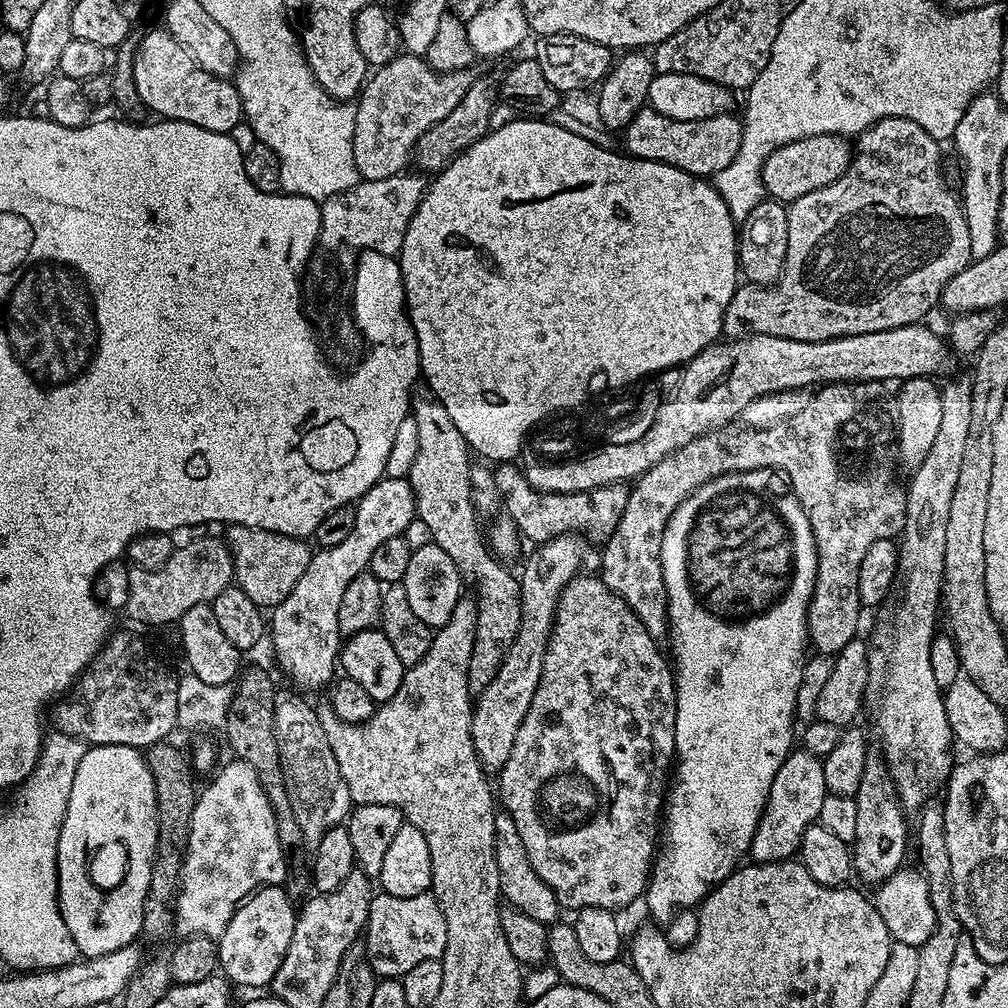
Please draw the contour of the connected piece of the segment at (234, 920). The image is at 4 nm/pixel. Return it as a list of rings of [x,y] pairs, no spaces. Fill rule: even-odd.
[[[265,886],[252,893],[232,915],[226,930],[218,938],[218,968],[233,985],[260,988],[256,990],[264,990],[271,985],[274,974],[278,974],[278,966],[282,966],[282,958],[286,958],[286,950],[290,950],[290,938],[294,938],[298,908],[295,903],[292,905],[291,899],[293,897],[283,887]]]

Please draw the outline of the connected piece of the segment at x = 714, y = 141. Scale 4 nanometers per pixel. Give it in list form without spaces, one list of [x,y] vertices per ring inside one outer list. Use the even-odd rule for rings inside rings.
[[[643,107],[640,113],[628,123],[622,132],[622,148],[629,156],[637,156],[639,160],[653,160],[674,166],[678,170],[688,172],[697,178],[714,178],[718,170],[726,170],[732,161],[734,151],[734,128],[732,132],[731,115],[715,116],[705,120],[691,120],[690,122],[678,122],[674,118],[666,118],[658,114],[653,108]]]

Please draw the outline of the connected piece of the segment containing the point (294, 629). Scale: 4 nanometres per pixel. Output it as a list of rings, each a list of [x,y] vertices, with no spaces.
[[[407,479],[379,480],[373,488],[366,490],[354,507],[354,531],[347,536],[346,542],[313,551],[310,566],[306,566],[302,578],[298,578],[294,590],[290,590],[284,601],[270,612],[270,640],[272,636],[276,656],[285,674],[304,688],[320,688],[333,683],[342,647],[338,605],[342,602],[342,594],[346,594],[346,586],[365,572],[370,554],[378,550],[378,545],[386,542],[386,538],[402,536],[417,517],[414,490]]]

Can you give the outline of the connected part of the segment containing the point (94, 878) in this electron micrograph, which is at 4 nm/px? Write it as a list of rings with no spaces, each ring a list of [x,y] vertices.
[[[97,744],[78,762],[74,790],[58,840],[58,878],[60,913],[76,943],[81,957],[110,954],[133,943],[144,926],[144,903],[150,890],[150,870],[156,861],[158,810],[154,778],[148,769],[145,753],[130,746]]]

